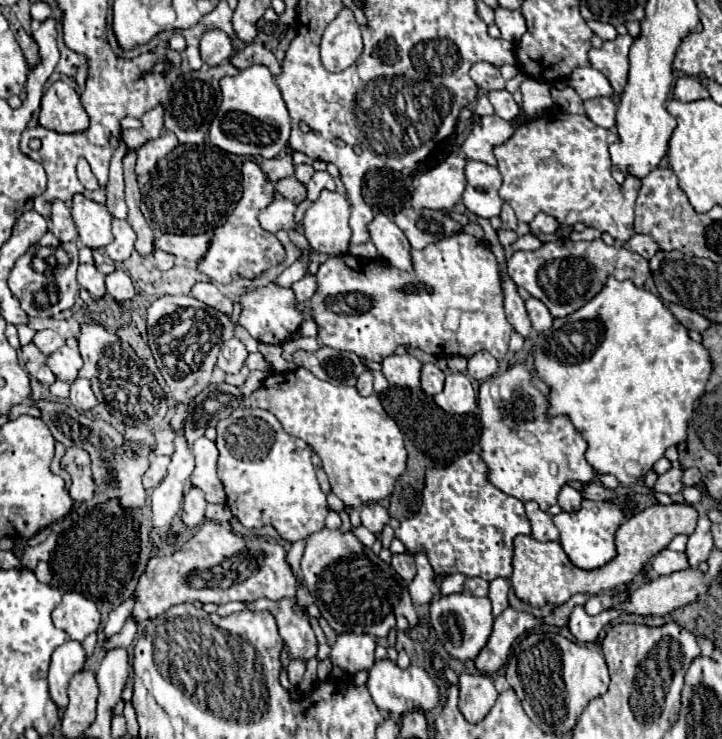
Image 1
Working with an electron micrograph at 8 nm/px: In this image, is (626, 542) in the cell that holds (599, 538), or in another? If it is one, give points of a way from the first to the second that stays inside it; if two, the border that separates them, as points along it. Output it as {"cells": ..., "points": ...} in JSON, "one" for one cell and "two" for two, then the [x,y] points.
{"cells":"two","points":[[602,567],[605,564],[611,563],[611,560],[614,560],[615,556],[617,556],[616,533],[632,516]]}

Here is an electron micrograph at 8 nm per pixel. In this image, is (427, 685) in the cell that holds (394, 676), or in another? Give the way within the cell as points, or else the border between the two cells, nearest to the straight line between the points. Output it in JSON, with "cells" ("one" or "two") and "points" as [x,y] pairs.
{"cells":"one","points":[[406,686],[419,677]]}

